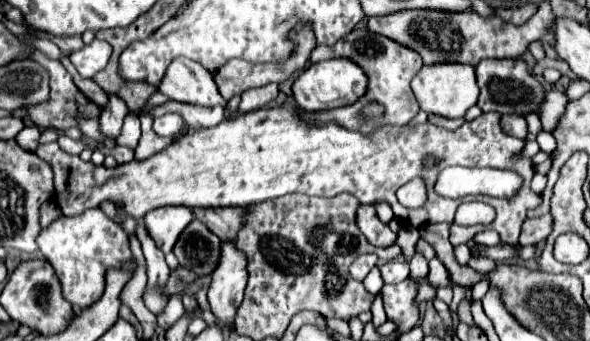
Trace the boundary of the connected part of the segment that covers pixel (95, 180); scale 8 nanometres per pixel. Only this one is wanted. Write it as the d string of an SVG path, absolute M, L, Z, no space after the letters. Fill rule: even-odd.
M280 104L274 108L238 114L236 118L220 122L220 126L214 126L212 130L188 132L184 138L172 142L160 154L154 154L144 162L132 160L116 168L94 166L78 156L64 154L56 142L38 146L36 154L54 170L54 200L66 216L80 214L86 208L96 208L104 200L120 202L128 216L140 220L150 210L160 206L248 206L294 192L322 198L348 192L362 204L390 204L394 216L406 226L420 228L424 224L446 222L450 224L450 242L452 246L458 246L472 240L476 232L488 228L496 230L502 242L518 242L526 212L542 204L542 196L530 190L530 180L534 176L532 160L520 156L524 140L510 138L500 130L500 114L482 114L472 122L462 124L458 130L446 130L424 122L416 126L380 126L370 134L348 130L338 122L322 124L304 120L304 114L306 110L302 110L298 104ZM428 158L432 158L434 164L426 166ZM448 166L516 170L524 178L524 186L512 200L487 195L483 195L483 198L470 195L459 200L440 198L434 192L434 182L440 170ZM416 176L424 178L428 188L428 202L418 212L404 208L396 198L396 190ZM473 200L490 204L496 210L494 222L488 226L456 226L456 208Z

